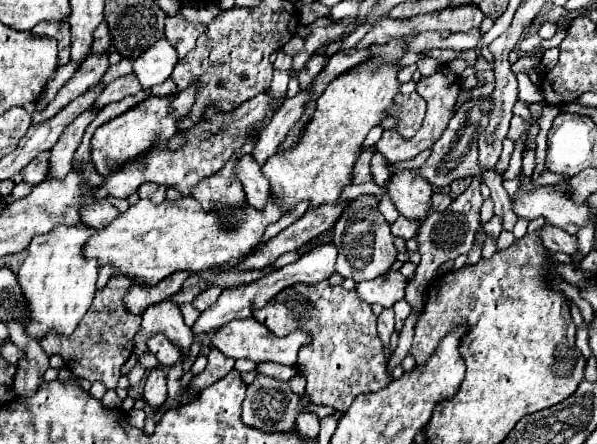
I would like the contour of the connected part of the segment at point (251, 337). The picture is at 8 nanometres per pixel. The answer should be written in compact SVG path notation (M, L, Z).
M246 318L246 320L232 320L230 324L220 328L218 332L214 332L212 344L214 344L214 348L218 348L222 354L226 354L230 358L248 358L256 364L278 362L278 364L286 364L286 366L296 366L298 350L302 346L308 346L310 338L312 336L308 336L308 332L304 332L304 328L298 328L296 332L290 332L284 338L278 338L272 332L268 332L268 328L264 328L264 324L260 324L258 320Z

